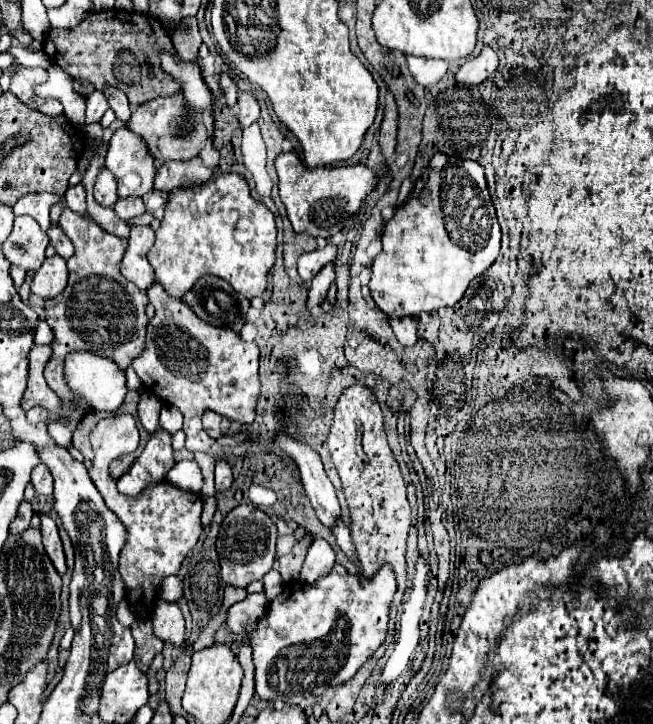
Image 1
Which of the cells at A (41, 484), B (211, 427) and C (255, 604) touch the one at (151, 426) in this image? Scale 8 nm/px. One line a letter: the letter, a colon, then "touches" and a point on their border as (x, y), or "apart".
A: apart
B: apart
C: apart

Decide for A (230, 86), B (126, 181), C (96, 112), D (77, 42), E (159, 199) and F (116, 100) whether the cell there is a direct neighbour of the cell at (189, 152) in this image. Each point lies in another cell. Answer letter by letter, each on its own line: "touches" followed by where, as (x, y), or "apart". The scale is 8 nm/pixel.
A: apart
B: touches (144, 142)
C: apart
D: touches (156, 97)
E: apart
F: touches (130, 116)

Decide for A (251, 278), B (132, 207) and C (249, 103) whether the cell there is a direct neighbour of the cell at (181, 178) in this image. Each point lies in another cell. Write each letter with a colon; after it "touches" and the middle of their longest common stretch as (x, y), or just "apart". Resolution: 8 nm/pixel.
A: touches (190, 185)
B: apart
C: apart

